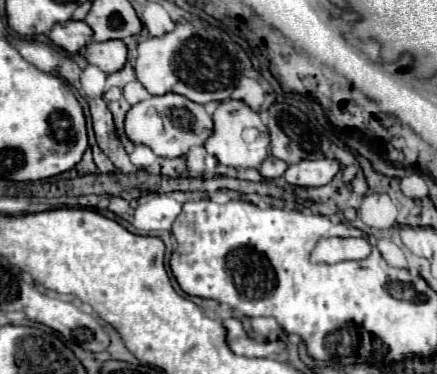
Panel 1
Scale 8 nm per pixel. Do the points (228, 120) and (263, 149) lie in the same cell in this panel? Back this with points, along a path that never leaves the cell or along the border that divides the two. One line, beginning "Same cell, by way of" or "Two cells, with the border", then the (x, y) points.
Same cell, by way of (249, 158)

